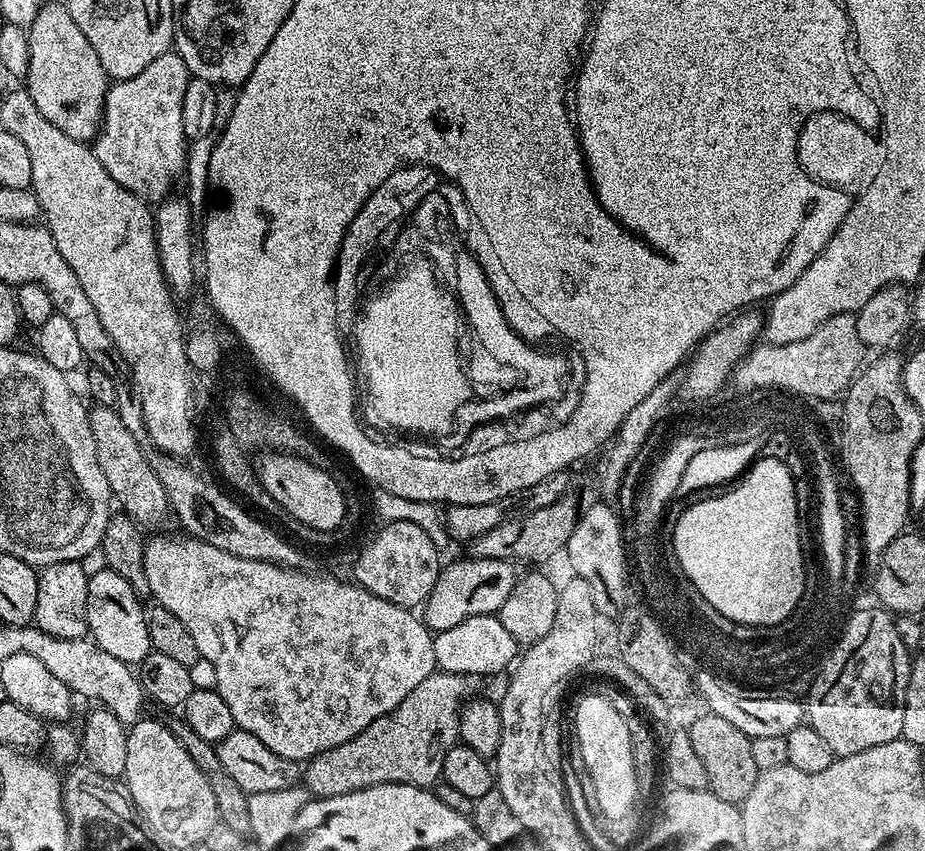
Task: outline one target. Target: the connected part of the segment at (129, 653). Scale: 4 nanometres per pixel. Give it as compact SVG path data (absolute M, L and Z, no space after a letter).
M104 567L102 571L88 578L88 597L86 598L86 618L88 636L106 654L133 666L140 665L153 651L148 629L148 617L141 597L131 588L130 582L115 570Z

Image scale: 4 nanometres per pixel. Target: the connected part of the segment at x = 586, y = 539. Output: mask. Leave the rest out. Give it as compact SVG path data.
M611 503L592 504L581 511L579 520L574 526L574 534L570 534L566 557L575 575L580 576L590 586L592 596L596 600L597 609L604 610L624 592L624 575L628 572L628 564L624 561L624 532L620 529L620 520L611 508Z

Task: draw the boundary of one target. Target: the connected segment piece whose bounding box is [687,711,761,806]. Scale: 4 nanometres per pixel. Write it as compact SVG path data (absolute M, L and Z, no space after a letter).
M705 711L703 715L693 724L689 723L687 730L694 751L698 753L698 759L704 763L708 788L718 794L718 798L726 798L726 802L739 806L743 804L746 794L754 790L754 782L758 782L758 774L761 771L758 762L754 762L753 739L742 734L738 726L726 722L726 718L718 718L709 711Z

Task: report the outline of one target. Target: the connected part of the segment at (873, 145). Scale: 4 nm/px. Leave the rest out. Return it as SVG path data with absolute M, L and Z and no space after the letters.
M819 112L810 118L802 126L796 143L798 162L804 173L811 180L820 180L824 184L830 184L834 188L851 189L851 184L866 186L878 174L878 170L884 161L884 142L879 135L871 134L869 131L861 131L856 123L847 120L845 116L839 116L837 112Z

